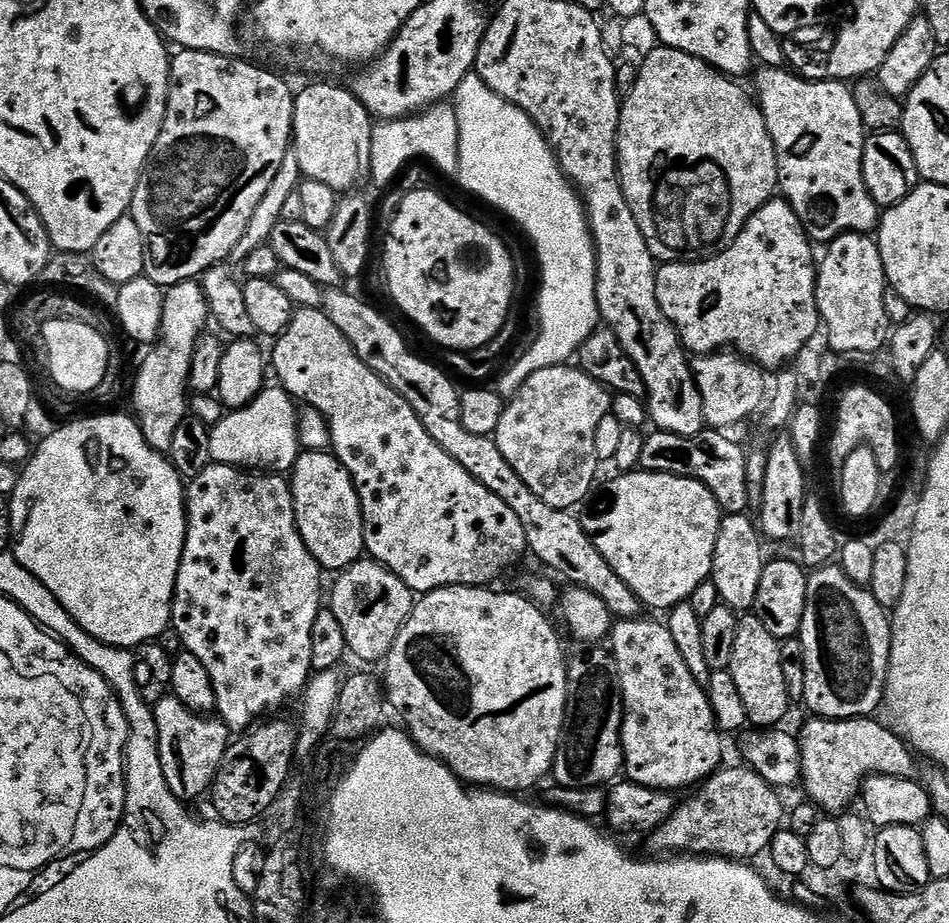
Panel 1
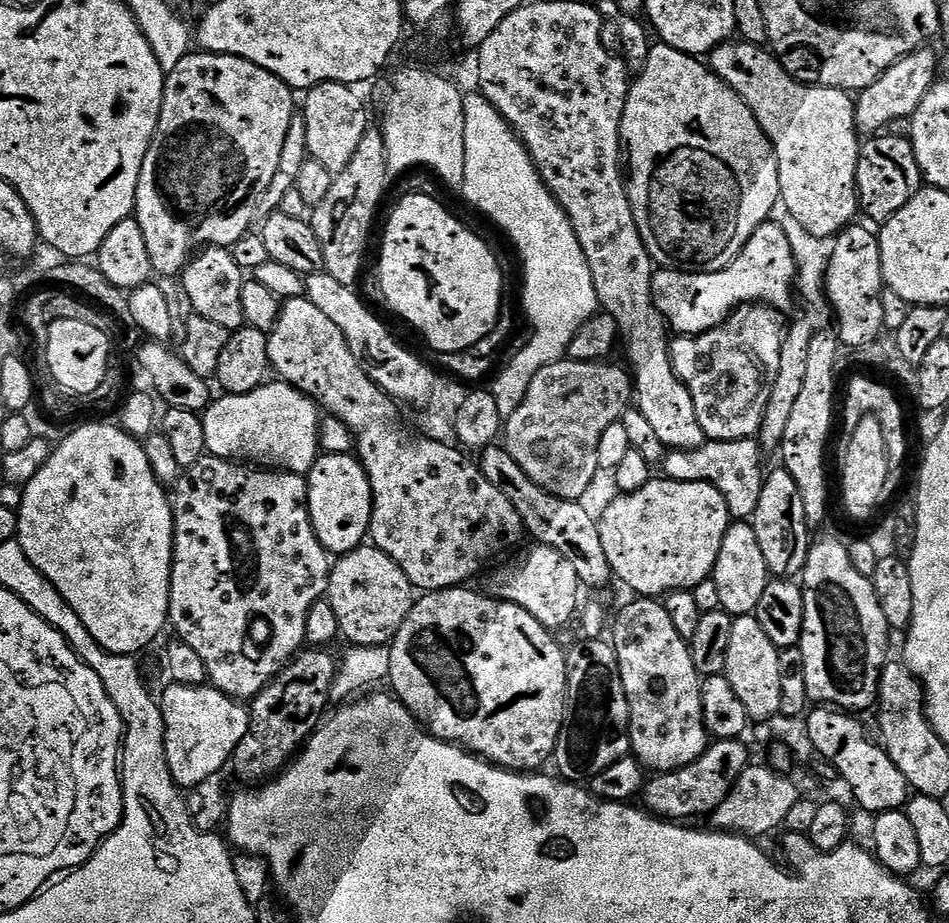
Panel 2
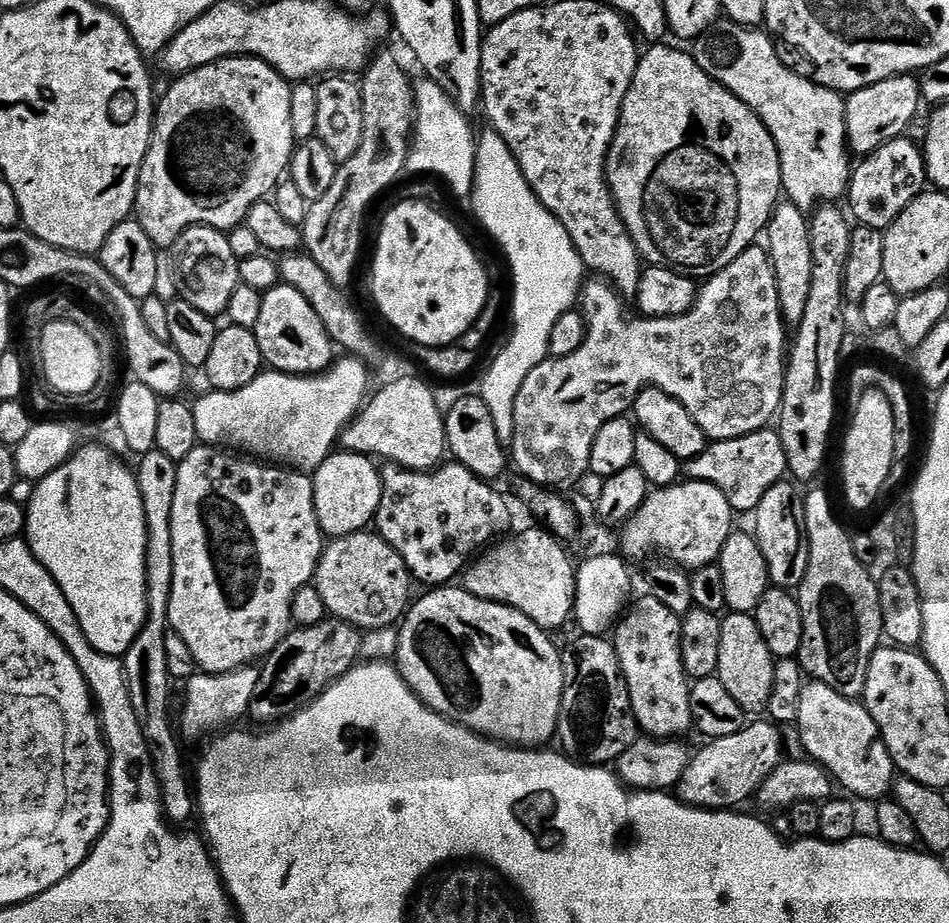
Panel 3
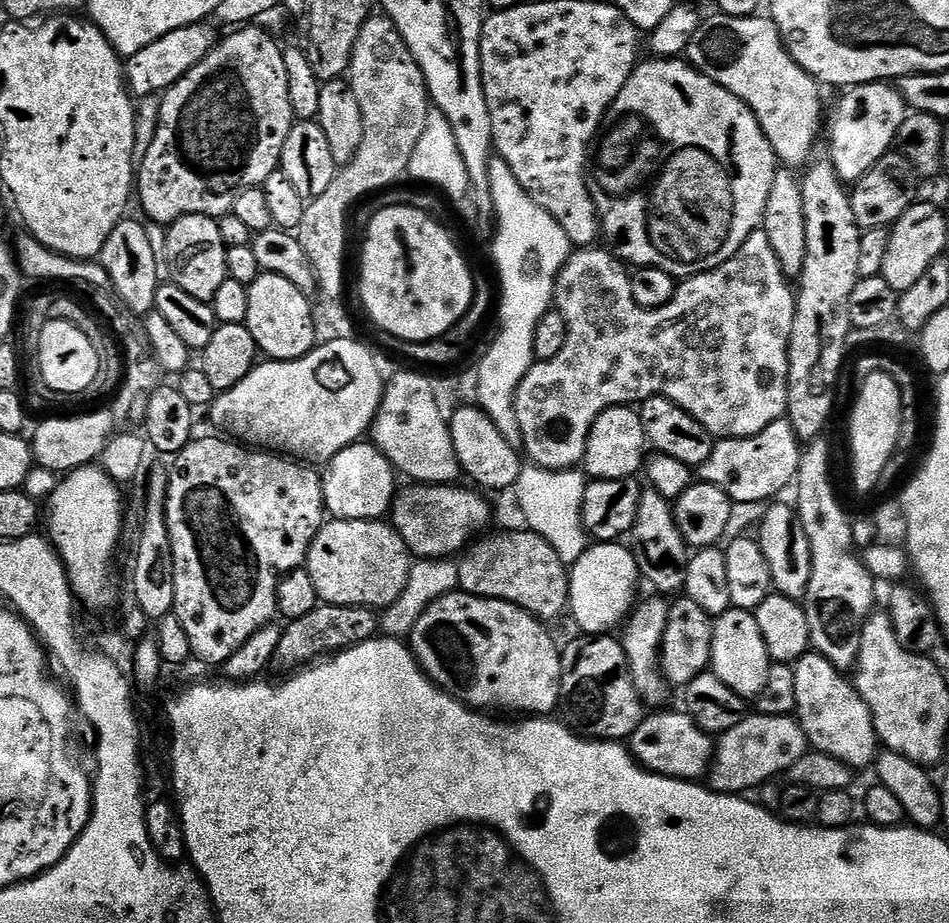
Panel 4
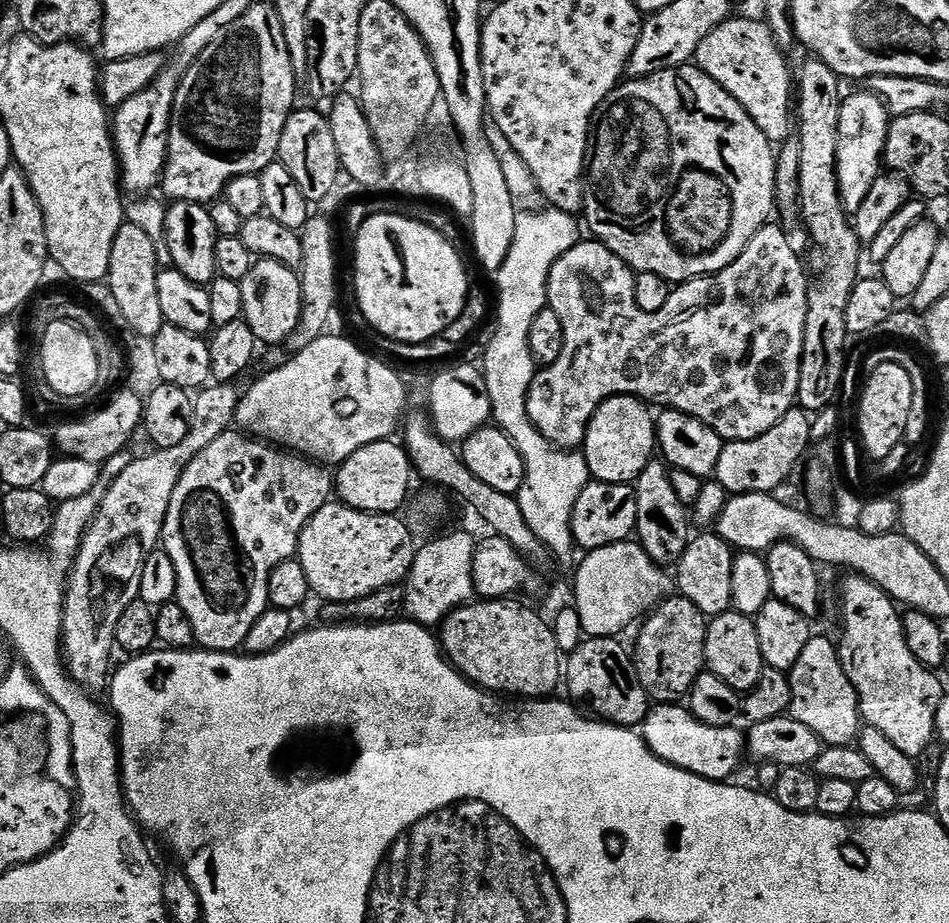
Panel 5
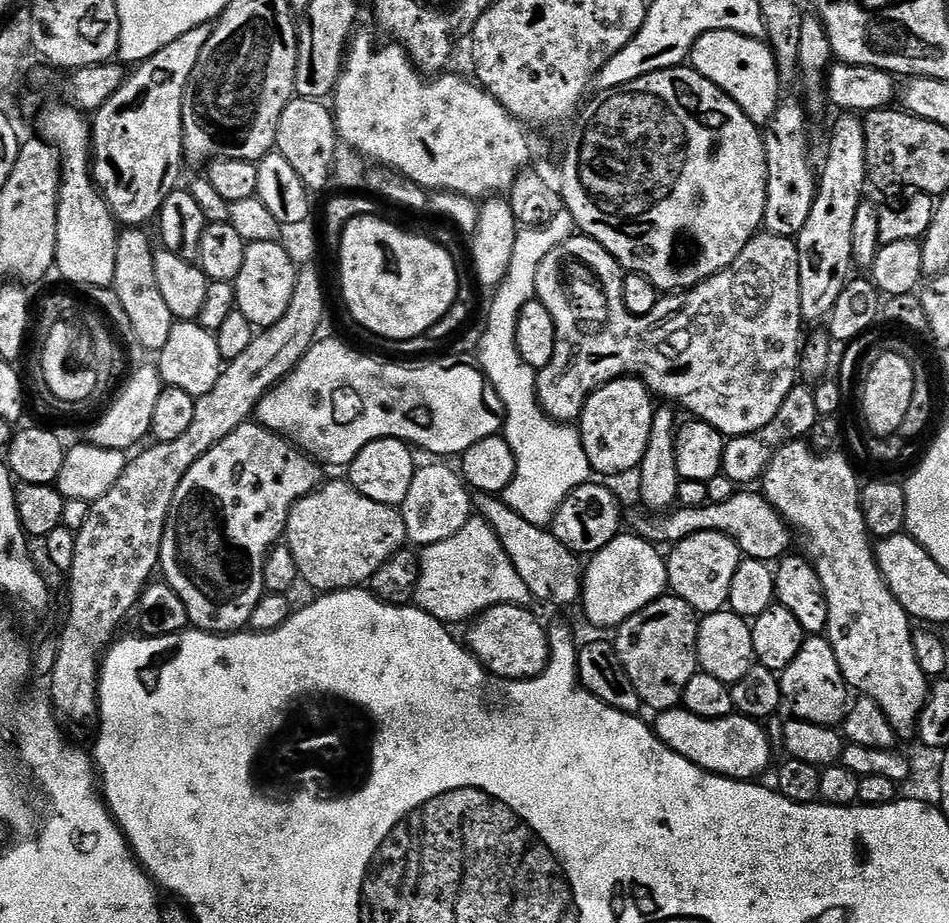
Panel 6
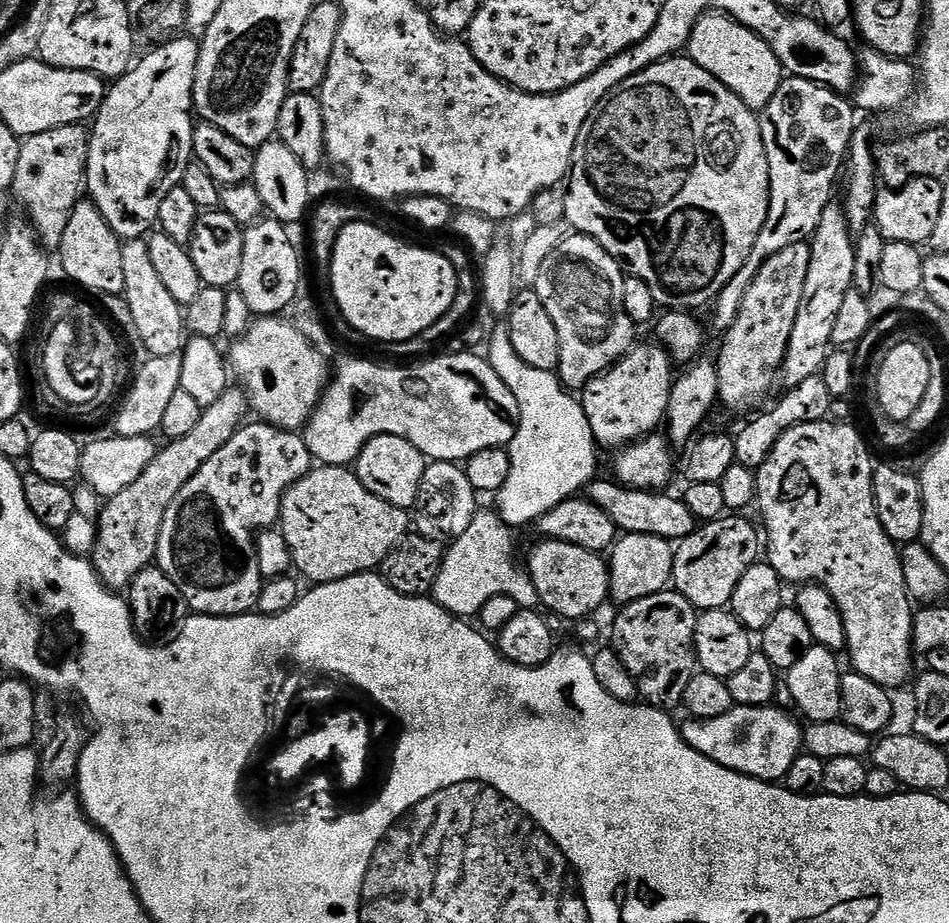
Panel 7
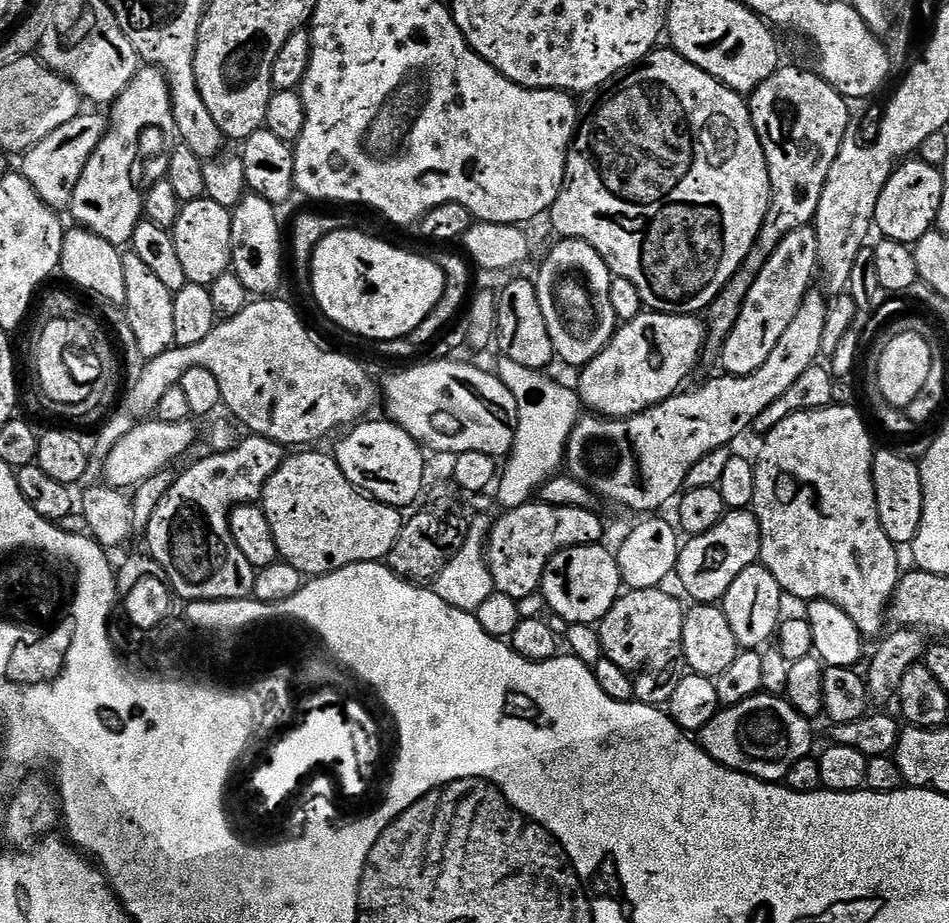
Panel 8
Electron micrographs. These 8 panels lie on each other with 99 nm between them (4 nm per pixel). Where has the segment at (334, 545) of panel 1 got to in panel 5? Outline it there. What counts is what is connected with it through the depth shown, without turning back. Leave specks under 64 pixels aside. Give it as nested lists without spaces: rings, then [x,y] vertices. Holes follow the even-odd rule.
[[[389,438],[362,446],[362,450],[350,454],[350,458],[339,465],[334,476],[334,492],[343,503],[354,510],[385,514],[399,513],[405,507],[410,496],[408,487],[412,484],[412,476],[414,480],[414,465],[403,443],[396,441],[395,444],[394,441]]]

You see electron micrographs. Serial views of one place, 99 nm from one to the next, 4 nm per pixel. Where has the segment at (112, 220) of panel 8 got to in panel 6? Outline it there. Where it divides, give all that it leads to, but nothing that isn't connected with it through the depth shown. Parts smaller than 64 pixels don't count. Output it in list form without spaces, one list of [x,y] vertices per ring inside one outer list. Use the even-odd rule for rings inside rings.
[[[203,24],[188,33],[182,34],[182,38],[174,38],[174,42],[170,42],[170,46],[166,46],[162,50],[158,50],[158,54],[154,54],[149,60],[145,60],[143,64],[135,69],[136,72],[125,79],[124,85],[120,87],[113,96],[94,113],[94,119],[91,121],[92,130],[92,179],[96,182],[104,200],[108,203],[108,207],[112,209],[113,216],[124,226],[144,226],[147,220],[155,221],[160,215],[160,207],[162,202],[166,202],[166,198],[172,192],[177,191],[180,180],[180,167],[185,167],[184,158],[184,135],[182,134],[182,102],[186,94],[186,86],[190,74],[194,74],[194,66],[198,66],[198,58],[202,54],[202,46],[206,46],[206,42],[210,42],[210,34],[212,28]]]

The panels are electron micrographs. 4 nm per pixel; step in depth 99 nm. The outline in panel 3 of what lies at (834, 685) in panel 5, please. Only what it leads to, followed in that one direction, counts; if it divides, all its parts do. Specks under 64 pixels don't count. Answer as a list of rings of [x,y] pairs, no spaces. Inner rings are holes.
[[[821,680],[805,683],[795,727],[800,728],[800,744],[809,752],[805,753],[826,769],[839,787],[853,792],[848,794],[880,802],[893,791],[896,768],[874,718],[859,699],[843,696]]]

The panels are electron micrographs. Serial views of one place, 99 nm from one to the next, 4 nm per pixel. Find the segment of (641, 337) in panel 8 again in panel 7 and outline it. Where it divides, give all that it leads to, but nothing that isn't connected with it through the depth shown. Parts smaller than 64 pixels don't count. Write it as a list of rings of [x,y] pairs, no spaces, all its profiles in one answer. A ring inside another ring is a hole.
[[[637,343],[628,349],[628,352],[621,356],[611,368],[593,376],[582,389],[582,403],[586,422],[590,422],[590,430],[595,438],[597,445],[604,444],[611,450],[627,446],[647,435],[653,433],[656,428],[665,423],[668,415],[668,403],[670,402],[670,390],[674,379],[673,361],[659,343],[643,344]]]

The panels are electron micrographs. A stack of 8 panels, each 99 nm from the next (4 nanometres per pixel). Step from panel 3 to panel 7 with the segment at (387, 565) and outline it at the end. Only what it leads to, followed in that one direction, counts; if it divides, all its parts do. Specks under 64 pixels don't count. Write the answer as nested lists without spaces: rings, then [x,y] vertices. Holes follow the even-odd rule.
[[[316,466],[285,489],[280,497],[278,531],[284,535],[292,555],[292,567],[301,572],[313,585],[338,582],[342,578],[357,576],[379,569],[381,562],[391,554],[410,528],[407,511],[366,490],[348,466]]]

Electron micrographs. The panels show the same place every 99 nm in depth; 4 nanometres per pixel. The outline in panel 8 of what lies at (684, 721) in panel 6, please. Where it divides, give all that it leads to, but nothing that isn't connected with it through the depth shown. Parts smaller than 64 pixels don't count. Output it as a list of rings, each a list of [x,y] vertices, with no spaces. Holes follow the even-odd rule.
[[[765,692],[757,693],[745,702],[729,705],[721,709],[710,722],[700,731],[700,744],[705,752],[715,761],[736,772],[746,773],[768,783],[783,781],[787,772],[800,759],[811,755],[812,732],[809,719],[791,703],[779,695],[770,695]]]

